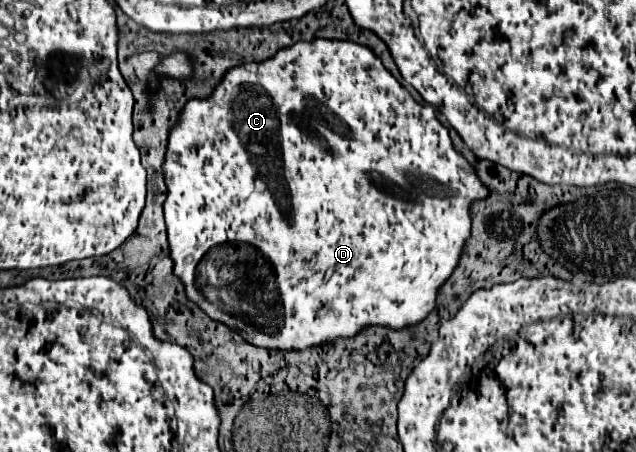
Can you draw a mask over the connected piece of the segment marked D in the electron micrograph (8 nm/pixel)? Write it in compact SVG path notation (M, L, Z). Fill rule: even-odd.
M321 38L283 48L275 54L275 58L265 62L241 64L225 74L223 82L215 88L209 100L189 100L179 116L177 126L169 134L169 148L163 170L167 184L165 222L171 258L175 262L175 274L185 284L187 298L195 302L209 318L227 324L229 328L237 330L249 344L261 348L303 350L315 344L333 342L339 336L353 338L371 324L383 324L397 330L421 322L435 308L437 288L451 276L461 258L461 250L465 240L469 238L471 228L469 204L489 194L487 186L481 184L477 174L473 172L473 166L453 150L449 132L435 118L435 110L431 106L417 104L369 48L347 40ZM245 84L257 84L257 88L265 88L265 92L273 96L273 104L277 104L277 124L281 124L281 176L277 176L277 180L275 176L273 180L265 180L265 176L257 172L257 164L253 164L253 160L245 156L245 148L241 148L241 140L237 140L237 132L233 132L233 116L229 116L229 104L233 104L233 96L237 96L237 92L241 92ZM199 292L205 296L205 300L199 300Z

